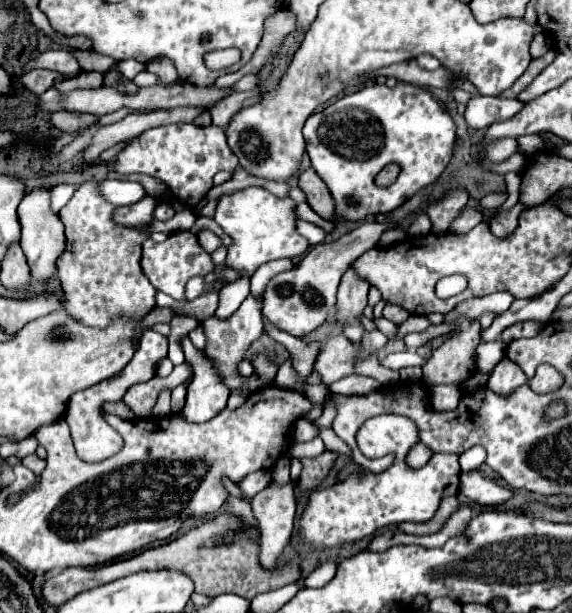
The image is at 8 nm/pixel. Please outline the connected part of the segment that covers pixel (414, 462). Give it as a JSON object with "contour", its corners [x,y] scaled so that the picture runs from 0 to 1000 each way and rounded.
{"contour":[[[731,723],[717,732],[710,746],[710,755],[722,765],[733,765],[752,750],[755,742],[755,734],[748,732],[741,724]]]}

